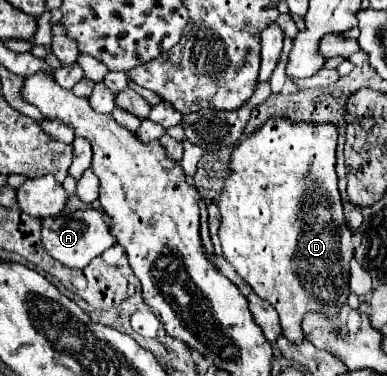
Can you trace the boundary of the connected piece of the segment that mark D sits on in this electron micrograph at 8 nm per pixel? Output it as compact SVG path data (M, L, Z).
M268 119L256 133L246 137L232 153L230 159L230 171L232 175L226 179L226 185L222 189L222 195L218 199L218 207L222 213L222 223L220 223L220 243L222 243L222 253L224 259L236 269L236 273L254 289L254 293L260 299L266 299L280 315L280 325L282 325L282 335L292 341L300 343L304 341L304 331L302 331L302 319L306 313L316 311L328 319L338 317L340 309L346 305L350 289L348 289L348 277L350 277L350 261L354 257L354 243L352 243L352 233L346 227L346 219L342 213L342 203L340 203L340 193L336 185L336 127L334 125L314 125L314 123L292 123L286 119Z

